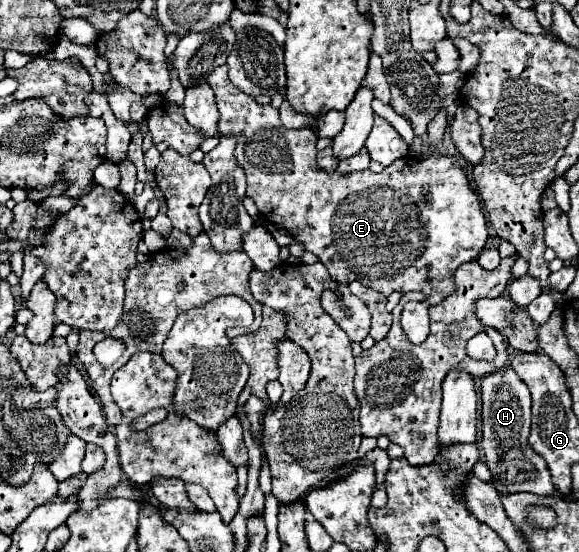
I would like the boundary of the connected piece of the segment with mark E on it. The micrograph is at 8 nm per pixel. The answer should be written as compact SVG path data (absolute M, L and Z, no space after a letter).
M226 65L214 69L214 73L208 77L208 85L214 91L220 113L220 135L232 133L236 137L234 155L238 165L246 171L246 195L256 203L258 211L266 219L288 229L290 235L294 235L294 239L306 247L306 251L314 253L334 281L352 283L354 279L364 279L368 287L384 295L390 295L392 291L422 291L426 293L426 303L430 305L436 305L446 299L446 295L454 293L454 271L462 263L474 261L488 239L480 201L470 189L464 169L456 165L458 161L454 157L402 157L382 173L326 173L316 162L318 136L312 129L282 127L274 107L258 105L250 95L238 91L230 83Z

